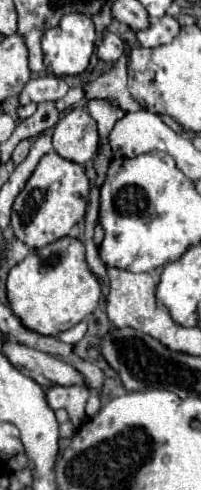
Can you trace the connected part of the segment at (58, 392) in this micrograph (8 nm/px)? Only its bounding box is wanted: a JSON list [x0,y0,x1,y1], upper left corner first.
[46,385,88,427]

